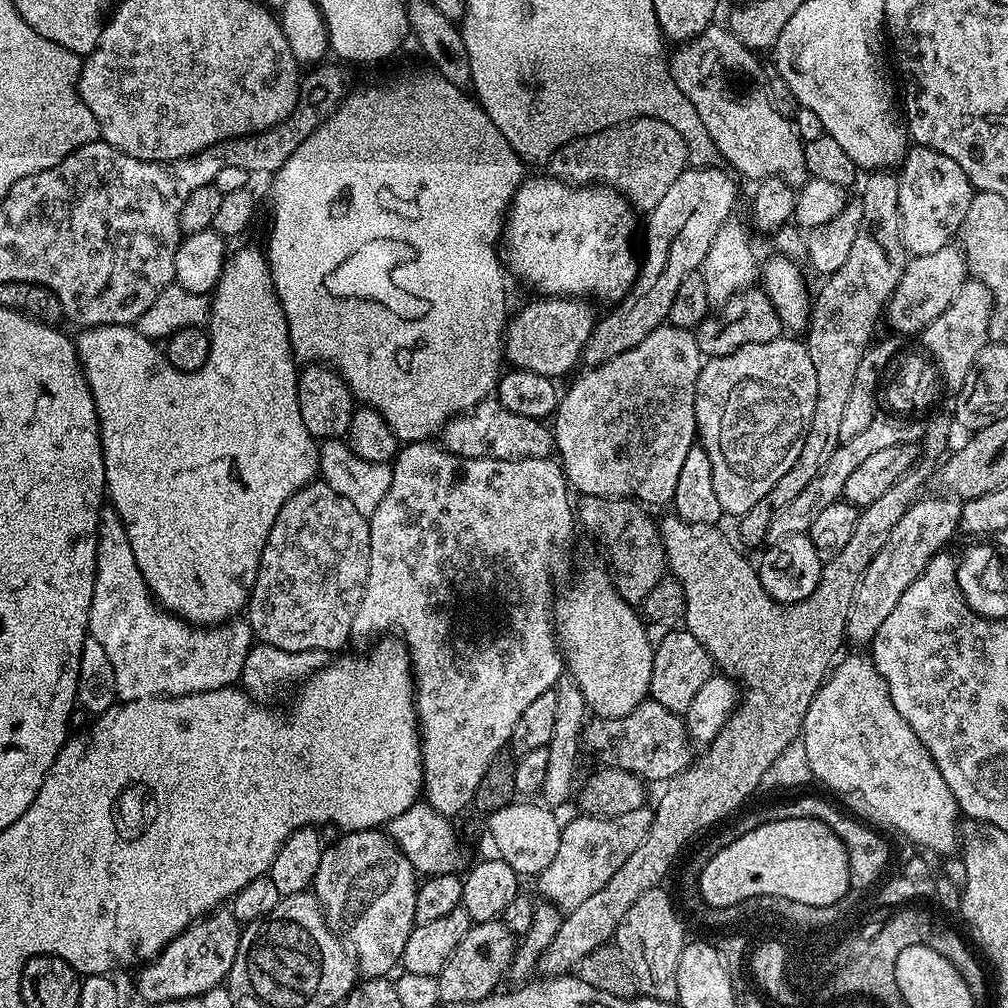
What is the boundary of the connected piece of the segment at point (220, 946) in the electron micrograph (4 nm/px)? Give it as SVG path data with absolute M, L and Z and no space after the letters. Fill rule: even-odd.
M217 910L203 920L192 924L178 938L171 940L153 960L143 965L136 980L139 999L152 1006L163 1006L167 1000L190 998L211 988L221 987L227 981L238 954L242 926L231 911Z

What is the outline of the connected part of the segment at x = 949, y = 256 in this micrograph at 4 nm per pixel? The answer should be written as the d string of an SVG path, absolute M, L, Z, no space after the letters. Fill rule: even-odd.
M953 242L942 246L942 250L934 250L934 254L912 256L908 265L904 267L902 278L892 292L886 309L886 324L892 327L893 333L907 338L908 335L923 332L958 294L958 290L969 279L968 263L964 257L964 250L959 243Z

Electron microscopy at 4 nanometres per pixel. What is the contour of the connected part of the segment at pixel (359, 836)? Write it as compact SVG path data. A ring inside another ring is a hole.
M369 830L366 832L345 832L333 844L329 843L325 847L322 854L322 862L318 862L318 874L312 879L312 888L316 901L320 904L320 910L324 913L324 921L328 923L329 928L340 937L341 941L350 949L351 955L354 957L356 967L361 977L369 976L387 977L388 971L392 967L401 963L404 955L404 947L406 946L406 938L410 938L413 928L416 927L414 922L414 898L416 897L416 889L418 887L418 873L413 868L412 863L406 858L406 854L402 854L402 850L393 842L391 836L380 830Z

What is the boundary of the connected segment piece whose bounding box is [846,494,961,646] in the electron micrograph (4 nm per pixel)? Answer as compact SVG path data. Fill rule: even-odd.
M951 495L932 496L929 500L917 499L898 518L898 526L894 526L894 534L886 538L886 546L874 554L870 566L862 574L858 586L854 590L854 598L850 598L850 610L848 611L848 626L846 636L849 641L856 644L871 645L874 634L886 617L892 613L894 606L898 606L898 598L906 594L906 586L926 570L930 558L945 551L949 547L948 539L957 535L960 527L959 499Z

